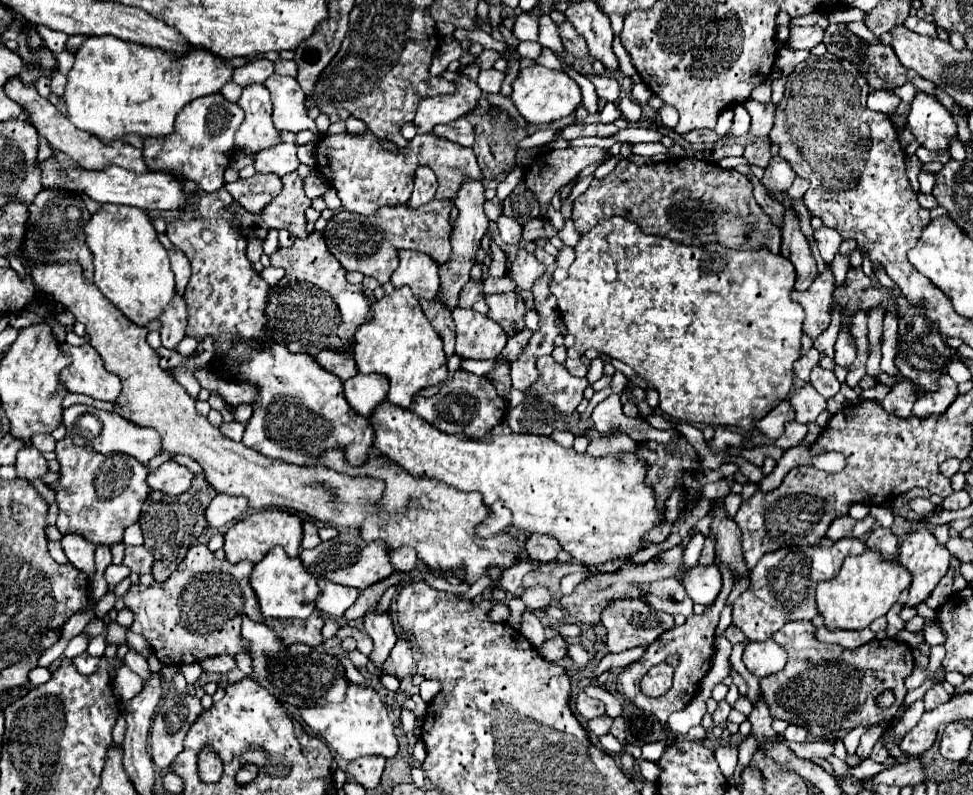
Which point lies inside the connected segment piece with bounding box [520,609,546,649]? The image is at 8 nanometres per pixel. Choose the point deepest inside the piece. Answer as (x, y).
(534, 630)

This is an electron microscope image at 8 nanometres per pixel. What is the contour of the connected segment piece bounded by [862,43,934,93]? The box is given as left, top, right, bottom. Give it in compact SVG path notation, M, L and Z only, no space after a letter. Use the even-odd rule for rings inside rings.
M868 43L864 47L866 63L864 63L864 77L872 89L886 89L886 87L900 87L906 81L912 81L918 91L934 93L934 85L922 79L918 73L908 71L898 61L894 49L884 43Z

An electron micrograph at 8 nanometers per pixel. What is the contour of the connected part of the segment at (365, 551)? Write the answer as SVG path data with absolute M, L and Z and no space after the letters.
M340 533L338 537L324 541L314 549L302 549L300 559L302 559L304 567L308 569L308 573L312 573L316 579L326 579L326 581L332 581L338 585L346 585L346 587L364 591L366 587L392 575L394 567L388 559L388 551L390 549L386 545L368 543L362 537L352 535L352 533Z

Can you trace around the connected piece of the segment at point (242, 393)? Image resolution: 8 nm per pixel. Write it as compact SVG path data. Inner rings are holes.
M200 369L200 371L194 371L194 377L198 381L204 381L206 387L212 391L212 393L218 393L226 399L228 405L232 407L238 407L242 403L254 403L260 395L260 389L258 385L252 385L252 383L236 383L236 381L224 381L224 379L216 379L212 371L208 369Z

